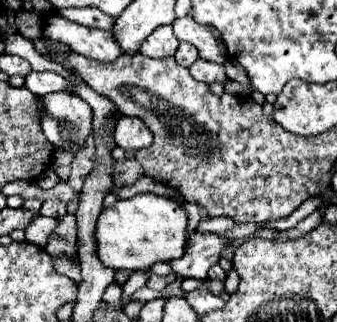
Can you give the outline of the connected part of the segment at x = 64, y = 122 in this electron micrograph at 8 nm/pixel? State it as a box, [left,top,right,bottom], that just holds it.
[39,90,93,152]

